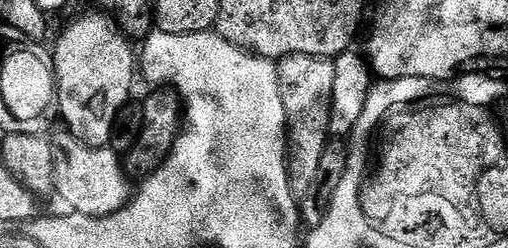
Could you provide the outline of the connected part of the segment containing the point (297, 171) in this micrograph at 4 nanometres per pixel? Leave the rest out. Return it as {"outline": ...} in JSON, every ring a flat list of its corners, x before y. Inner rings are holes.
{"outline":[[286,55,277,60,278,92,284,101,286,130,288,132,288,166,290,190,295,196,305,195,316,177,316,168,326,148,330,134,330,106,332,80,336,77,334,59,321,59,319,55]]}

